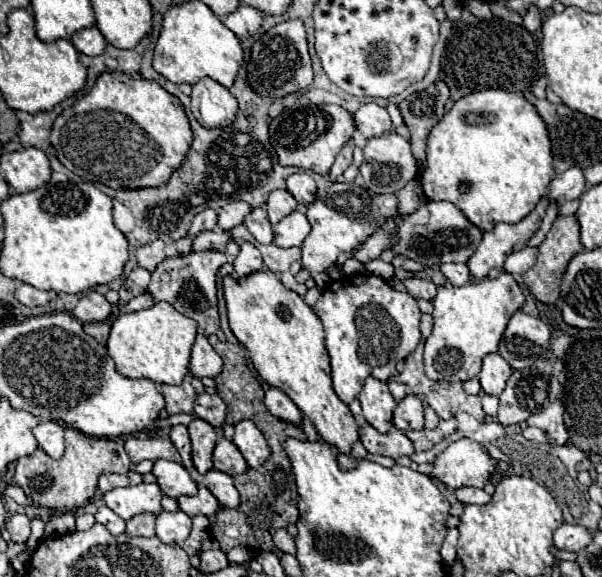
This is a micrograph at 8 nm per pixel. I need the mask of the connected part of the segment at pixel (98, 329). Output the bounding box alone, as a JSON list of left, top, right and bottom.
[83,322,111,344]

